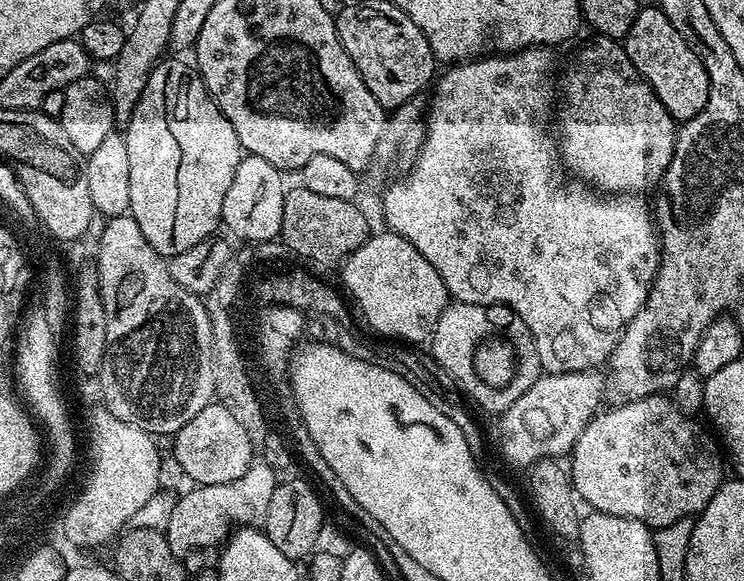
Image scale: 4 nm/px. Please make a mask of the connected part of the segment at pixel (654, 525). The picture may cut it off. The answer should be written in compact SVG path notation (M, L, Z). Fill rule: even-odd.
M657 394L655 396L647 396L641 400L626 400L617 403L615 406L617 408L612 408L609 412L601 411L599 414L593 416L592 421L586 426L586 430L582 430L582 434L578 438L576 445L571 450L570 461L572 460L572 464L570 463L570 475L573 492L576 493L583 503L585 500L589 504L587 506L589 509L605 512L606 514L618 514L626 518L634 518L653 530L670 526L674 522L681 520L684 516L695 517L707 506L710 498L714 498L714 494L725 479L724 472L726 474L726 468L722 463L721 453L719 451L716 453L710 445L703 444L700 441L700 436L696 433L695 426L692 425L693 421L689 417L683 416L667 395Z

